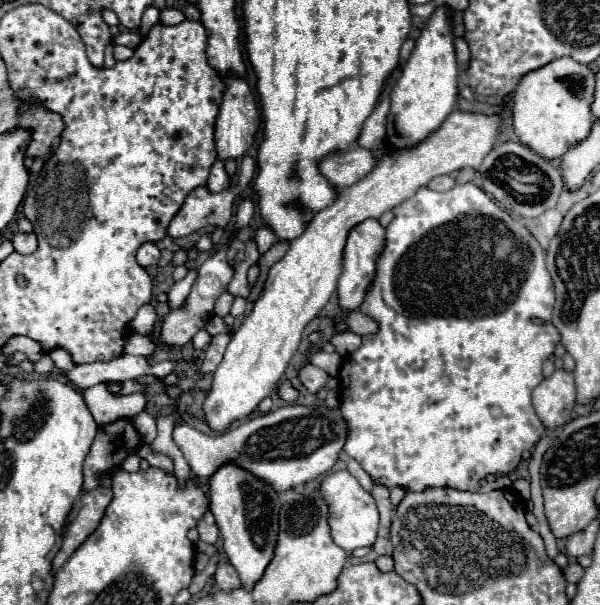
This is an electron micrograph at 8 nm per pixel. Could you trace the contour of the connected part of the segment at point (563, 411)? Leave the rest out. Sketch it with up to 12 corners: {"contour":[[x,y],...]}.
{"contour":[[558,369],[532,391],[546,429],[570,421],[574,375]]}

